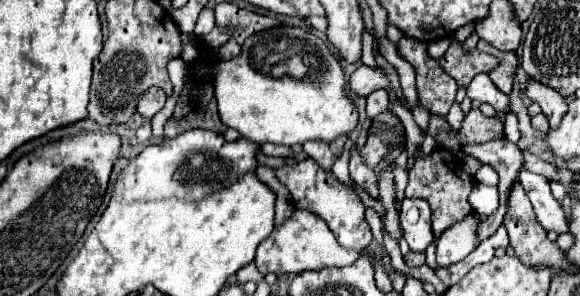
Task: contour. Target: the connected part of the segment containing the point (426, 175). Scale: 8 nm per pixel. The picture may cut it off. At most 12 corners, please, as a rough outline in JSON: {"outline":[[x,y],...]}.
{"outline":[[394,103],[414,155],[405,196],[432,207],[434,235],[464,215],[470,175],[446,149],[422,153],[426,133]]}

